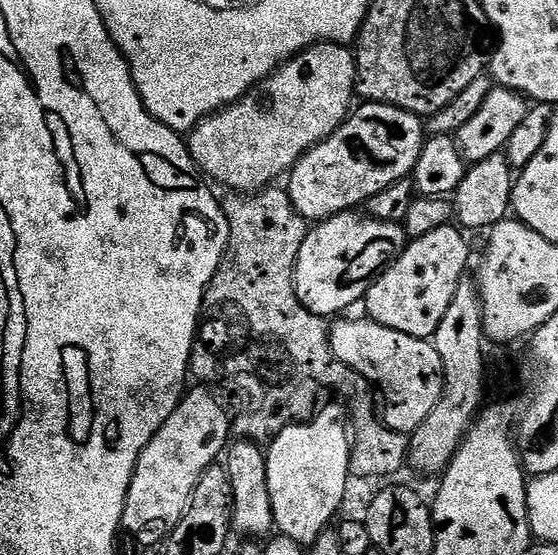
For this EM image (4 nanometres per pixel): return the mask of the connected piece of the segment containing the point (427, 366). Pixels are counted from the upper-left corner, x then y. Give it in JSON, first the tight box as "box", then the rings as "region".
{"box":[330,316,443,435],"region":[[[366,316],[346,318],[330,323],[331,355],[341,365],[348,366],[361,377],[366,378],[368,383],[378,391],[382,405],[383,402],[387,405],[384,410],[382,407],[381,421],[390,430],[396,430],[398,434],[410,435],[427,419],[429,412],[437,408],[443,395],[443,369],[441,368],[441,356],[437,356],[437,348],[426,338],[405,336],[405,332],[393,332],[393,328],[385,328],[385,324],[377,324],[372,318]]]}

